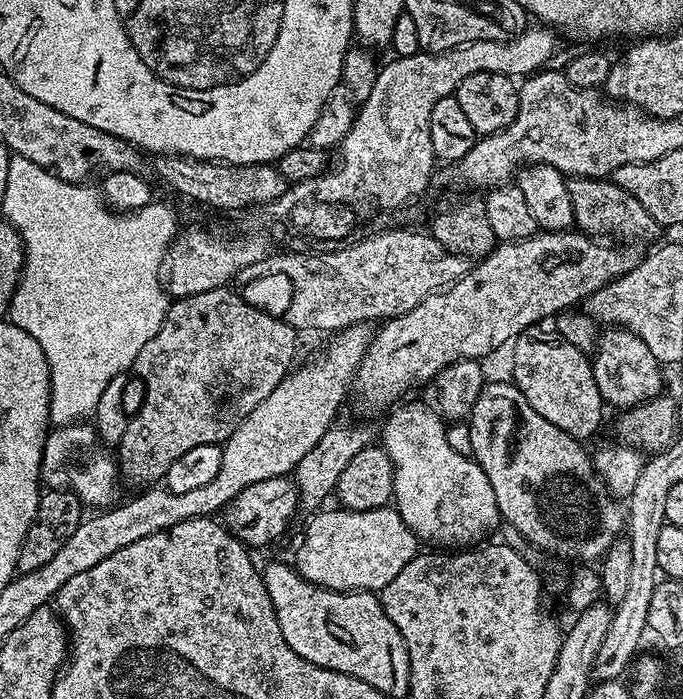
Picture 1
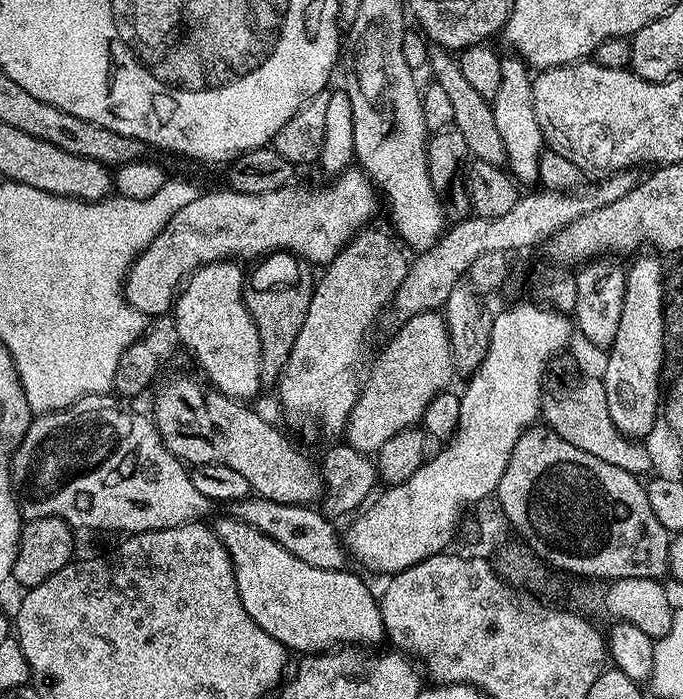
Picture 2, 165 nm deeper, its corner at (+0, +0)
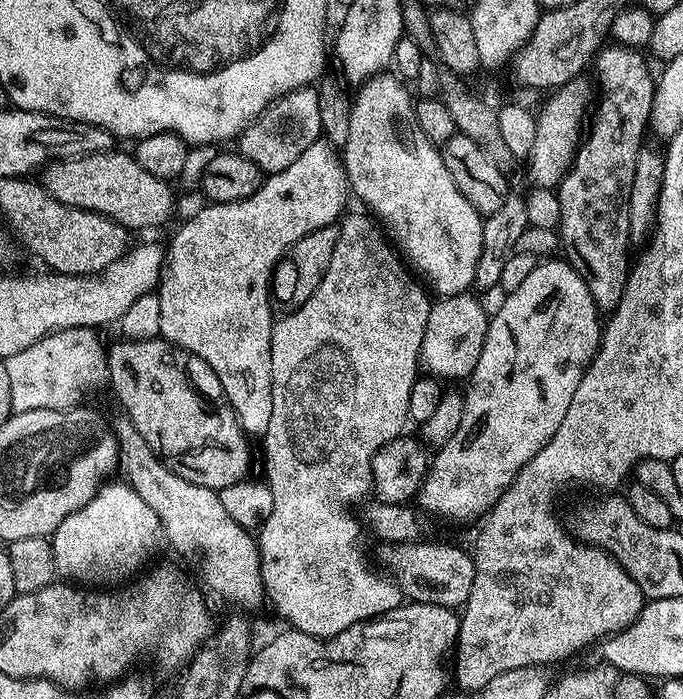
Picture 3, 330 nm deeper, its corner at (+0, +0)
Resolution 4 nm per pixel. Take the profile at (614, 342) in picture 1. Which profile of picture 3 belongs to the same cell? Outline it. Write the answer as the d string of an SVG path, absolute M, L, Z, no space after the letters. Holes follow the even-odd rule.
M605 46L600 49L594 61L594 69L596 68L600 74L604 97L596 108L596 117L592 120L592 133L589 136L587 133L583 137L571 168L558 185L560 197L558 235L562 241L563 255L568 265L580 275L582 282L586 282L586 290L590 290L590 298L594 298L597 309L604 314L612 313L618 306L630 271L630 258L628 260L630 182L634 182L634 162L645 143L644 132L646 136L649 131L650 106L654 102L656 89L656 80L653 73L652 76L648 73L648 64L644 61L644 55L643 51L635 48Z

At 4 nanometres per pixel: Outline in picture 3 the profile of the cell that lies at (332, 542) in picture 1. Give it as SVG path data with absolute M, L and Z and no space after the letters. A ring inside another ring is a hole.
M556 258L545 259L548 260L545 264L544 261L537 263L522 286L507 293L500 309L491 313L478 366L474 366L472 375L467 377L468 389L462 392L462 422L450 442L435 449L418 493L421 506L432 516L475 521L487 514L512 485L522 466L554 438L558 426L562 426L562 418L566 418L566 410L570 410L570 398L574 390L578 390L578 382L582 382L585 370L596 357L602 335L601 313L594 298L590 298L590 290L586 290L586 282L582 282L567 259L552 259Z

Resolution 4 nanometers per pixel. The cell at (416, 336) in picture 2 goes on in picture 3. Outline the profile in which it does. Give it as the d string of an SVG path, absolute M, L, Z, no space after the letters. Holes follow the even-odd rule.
M461 294L458 296L445 296L437 299L430 310L430 318L426 318L426 334L422 334L422 346L420 347L420 358L425 368L431 375L441 381L460 380L472 375L474 366L478 366L478 358L482 354L484 338L488 334L489 313L484 313L484 308L472 297L472 294Z

